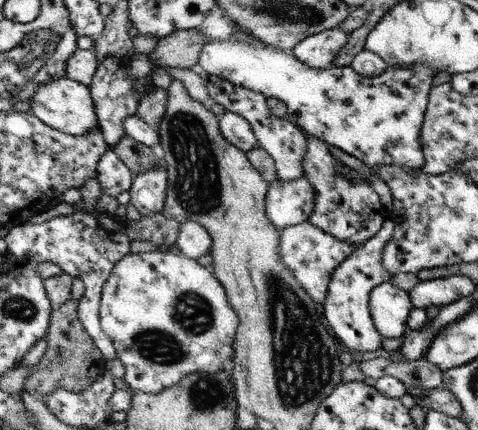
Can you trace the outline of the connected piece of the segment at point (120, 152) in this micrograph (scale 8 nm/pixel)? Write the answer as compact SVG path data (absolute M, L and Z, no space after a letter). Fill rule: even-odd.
M123 135L120 141L111 147L111 150L119 160L123 161L123 164L127 165L133 176L152 171L155 168L165 170L164 159L156 157L151 151L151 147L141 144L127 135Z

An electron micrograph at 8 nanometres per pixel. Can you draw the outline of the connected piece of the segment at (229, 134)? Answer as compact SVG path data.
M225 111L219 116L218 129L231 148L246 153L258 146L250 124L238 114Z

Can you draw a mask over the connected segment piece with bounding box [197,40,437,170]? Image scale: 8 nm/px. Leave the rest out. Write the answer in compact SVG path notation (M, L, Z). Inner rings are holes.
M213 40L205 43L197 57L197 64L204 75L218 76L235 86L262 94L265 98L277 98L286 106L286 119L297 125L305 135L314 136L328 146L336 146L349 156L355 156L369 168L378 164L403 165L419 170L424 158L419 146L419 129L428 101L433 76L433 67L415 61L411 65L386 66L377 76L359 76L349 67L314 69L297 60L291 52L274 49L261 43L250 45L244 42Z

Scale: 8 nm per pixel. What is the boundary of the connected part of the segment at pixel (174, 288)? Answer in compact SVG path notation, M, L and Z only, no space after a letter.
M159 248L146 253L127 253L113 265L103 283L98 315L101 330L111 339L116 356L125 368L123 379L130 388L129 392L157 394L177 384L185 375L217 372L230 364L235 313L210 269L181 253L172 254Z

